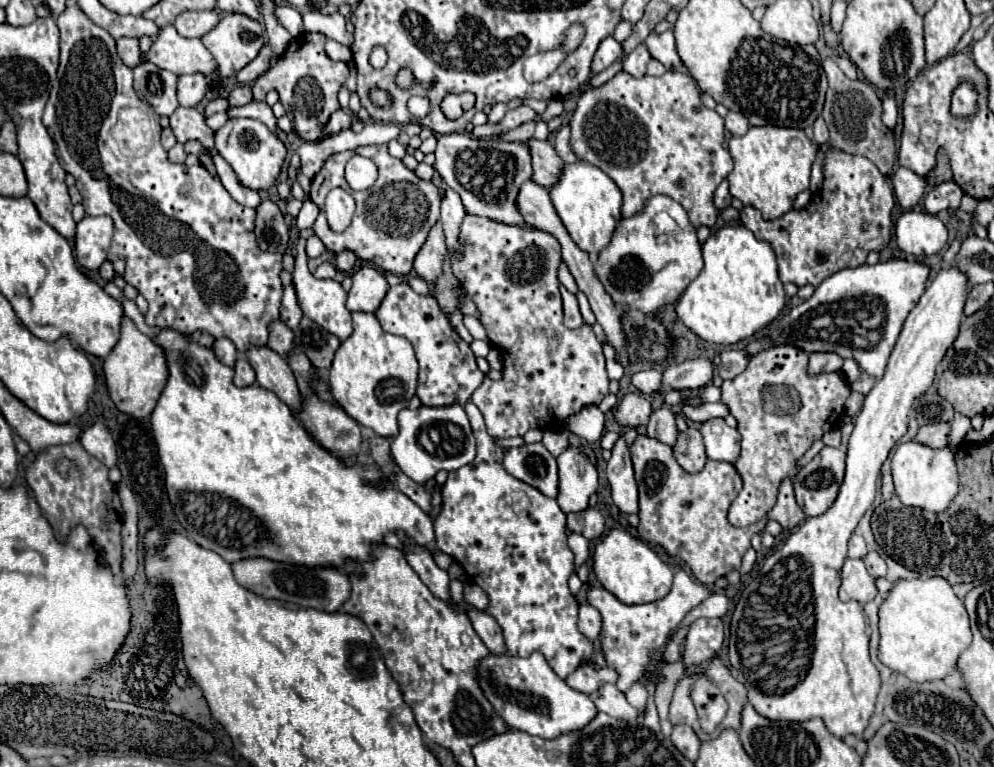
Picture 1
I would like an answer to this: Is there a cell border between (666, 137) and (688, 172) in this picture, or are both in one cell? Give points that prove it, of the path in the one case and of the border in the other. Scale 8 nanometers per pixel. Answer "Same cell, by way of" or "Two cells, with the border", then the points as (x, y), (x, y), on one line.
Same cell, by way of (690, 169)

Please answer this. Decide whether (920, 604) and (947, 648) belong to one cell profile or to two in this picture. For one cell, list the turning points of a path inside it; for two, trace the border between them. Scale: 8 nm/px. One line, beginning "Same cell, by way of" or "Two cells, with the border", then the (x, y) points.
Same cell, by way of (941, 622)

